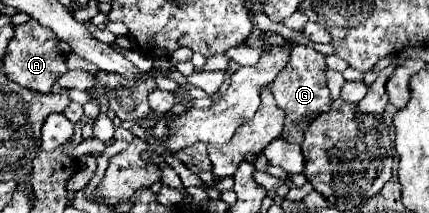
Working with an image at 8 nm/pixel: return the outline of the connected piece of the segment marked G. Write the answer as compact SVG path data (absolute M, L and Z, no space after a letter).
M295 46L287 68L277 76L277 82L273 82L269 86L277 106L287 114L283 134L281 134L281 138L285 142L303 144L305 130L315 120L315 116L329 112L331 98L329 98L329 90L327 90L325 72L327 72L327 64L325 64L325 56L321 52L317 52L309 46Z

